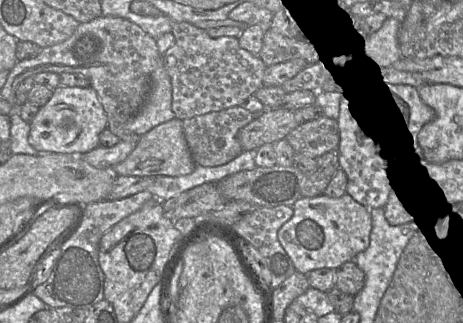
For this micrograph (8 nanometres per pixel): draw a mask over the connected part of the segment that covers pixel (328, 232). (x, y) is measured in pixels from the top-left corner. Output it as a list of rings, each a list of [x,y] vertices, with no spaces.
[[[347,193],[339,198],[327,195],[300,197],[292,206],[293,215],[278,231],[278,240],[295,270],[307,274],[321,268],[338,269],[352,261],[370,244],[370,210]]]

